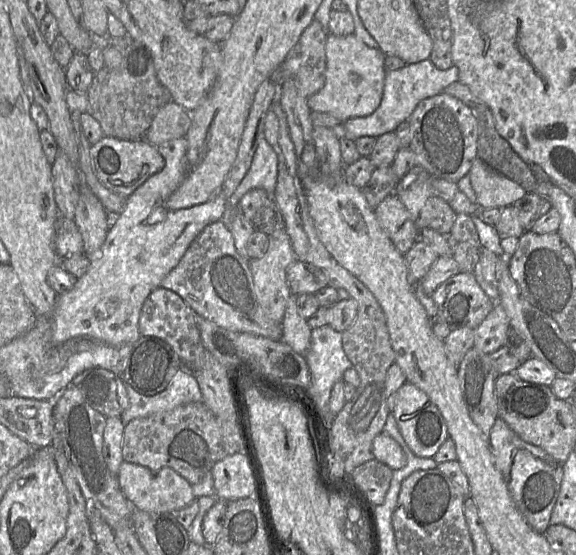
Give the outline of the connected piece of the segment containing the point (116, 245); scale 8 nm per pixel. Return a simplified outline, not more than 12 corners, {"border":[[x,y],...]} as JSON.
{"border":[[185,138],[126,198],[74,287],[51,344],[140,337],[142,306],[226,196],[166,201],[187,173]]}

